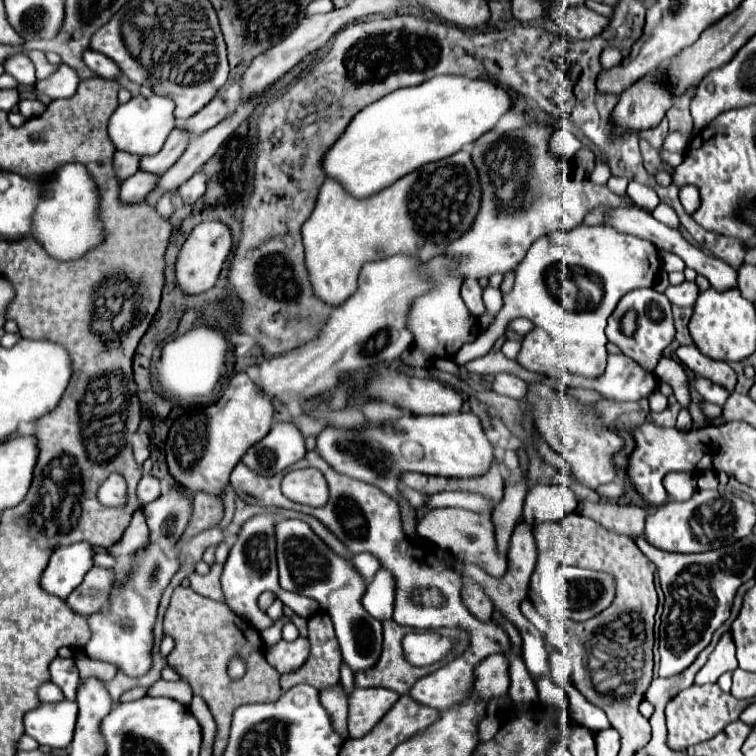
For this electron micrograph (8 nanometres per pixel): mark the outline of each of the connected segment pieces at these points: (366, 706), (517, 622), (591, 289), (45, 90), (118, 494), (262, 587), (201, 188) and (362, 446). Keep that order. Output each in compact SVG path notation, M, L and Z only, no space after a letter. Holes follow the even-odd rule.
M355 687L349 697L349 737L367 735L397 699L397 693L383 687Z
M519 521L513 535L511 535L511 543L509 543L509 551L507 551L507 573L501 579L493 579L489 575L485 575L483 569L465 563L465 561L457 561L457 565L467 573L469 579L473 579L483 591L485 595L491 599L495 611L499 611L505 619L509 619L519 631L527 631L531 635L539 635L539 631L529 625L529 621L523 617L523 613L519 611L519 603L527 597L529 591L529 577L535 569L535 541L533 541L533 533L531 533L531 525L527 525L525 521Z
M579 225L571 231L555 231L533 241L525 259L515 267L515 285L509 293L503 293L503 309L497 313L495 323L507 327L515 317L533 321L553 337L567 357L575 353L575 359L567 359L565 369L569 373L597 379L607 367L605 325L609 315L625 293L651 287L657 273L659 251L651 241L617 233L609 225ZM573 275L583 277L583 293L579 291L579 279Z
M61 65L51 77L37 81L35 89L51 99L63 99L63 97L71 97L75 93L77 85L79 85L77 73L71 67Z
M111 473L99 487L97 499L105 507L123 507L127 503L127 481L119 473Z
M257 515L249 519L243 529L239 531L239 539L229 551L229 557L225 561L223 573L221 573L221 587L225 605L237 613L237 617L247 619L257 631L267 629L273 625L273 621L267 617L267 613L259 611L257 597L263 591L271 591L277 595L289 595L279 587L277 581L277 563L275 563L275 537L273 537L273 517L271 515Z
M195 173L189 181L185 181L181 187L179 187L179 191L177 191L177 195L183 199L183 203L185 205L191 205L191 203L195 203L203 193L205 193L205 175L203 173Z
M473 413L413 415L403 417L401 421L393 421L389 429L373 429L373 425L369 425L357 433L327 427L319 433L315 449L337 473L377 485L381 491L399 499L403 529L407 535L415 533L415 513L411 505L397 493L399 475L403 471L471 479L485 475L495 461L495 449L485 437L481 421Z

